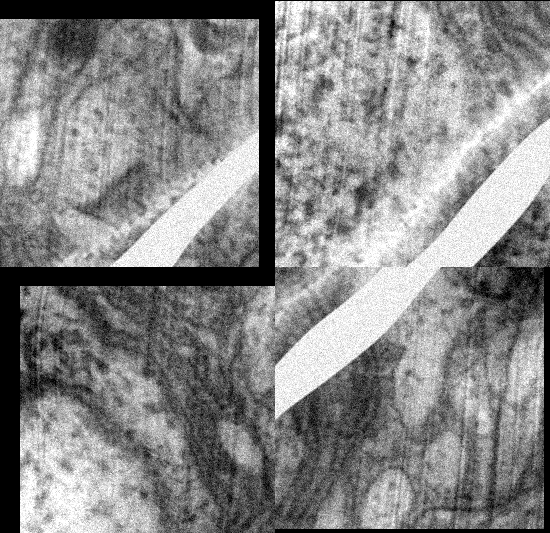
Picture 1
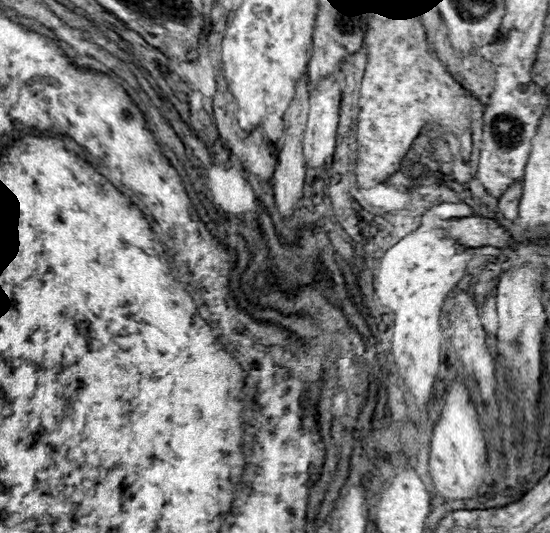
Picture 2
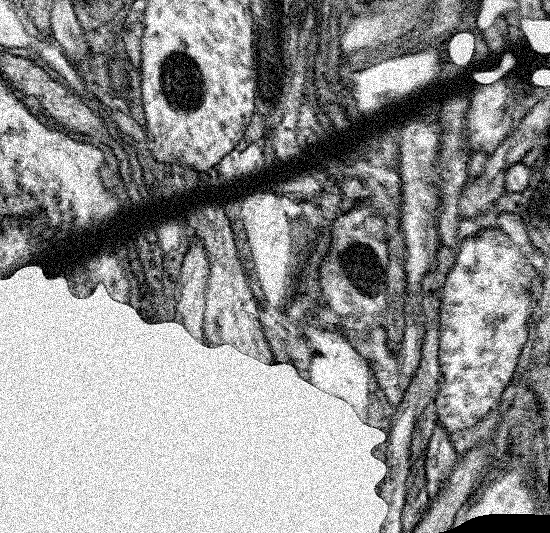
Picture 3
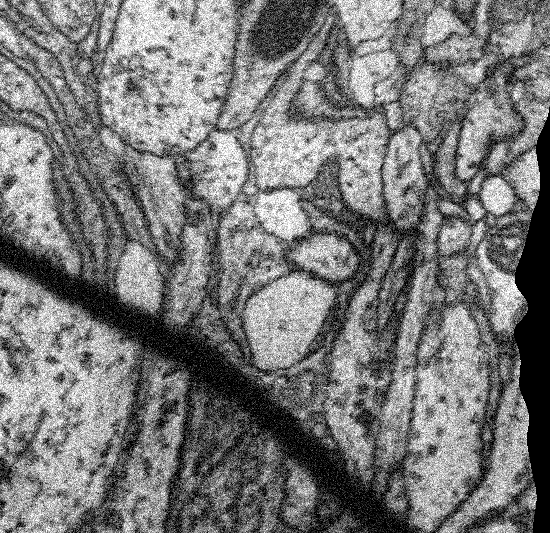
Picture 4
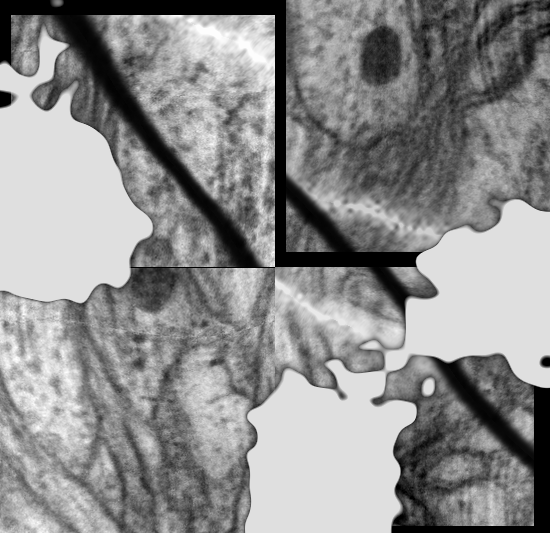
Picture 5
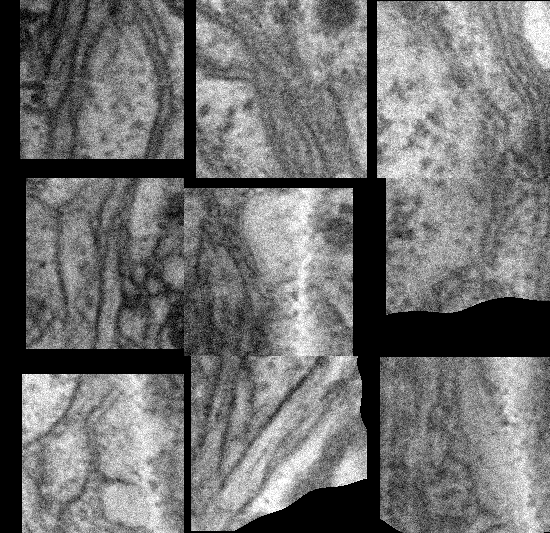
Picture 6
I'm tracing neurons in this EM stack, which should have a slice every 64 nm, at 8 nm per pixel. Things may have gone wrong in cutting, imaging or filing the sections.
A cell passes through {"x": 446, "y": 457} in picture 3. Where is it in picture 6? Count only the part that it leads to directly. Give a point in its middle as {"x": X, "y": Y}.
{"x": 241, "y": 413}

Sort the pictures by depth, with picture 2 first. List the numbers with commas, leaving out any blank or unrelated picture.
2, 1, 4, 6, 5, 3

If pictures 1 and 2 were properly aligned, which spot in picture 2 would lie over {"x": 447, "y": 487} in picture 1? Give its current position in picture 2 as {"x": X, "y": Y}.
{"x": 462, "y": 486}

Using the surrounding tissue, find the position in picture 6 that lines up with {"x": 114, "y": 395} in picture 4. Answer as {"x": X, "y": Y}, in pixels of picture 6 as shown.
{"x": 490, "y": 188}

